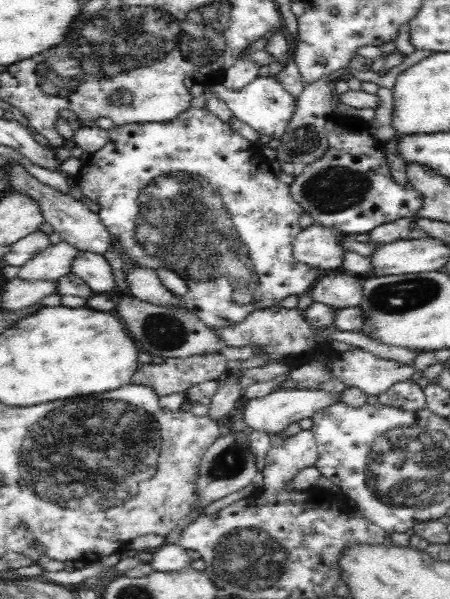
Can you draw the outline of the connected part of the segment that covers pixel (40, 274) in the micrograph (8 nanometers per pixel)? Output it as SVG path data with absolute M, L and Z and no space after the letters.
M64 240L54 245L51 244L34 258L27 260L19 268L17 277L22 280L56 282L71 272L71 264L78 251L80 250Z

